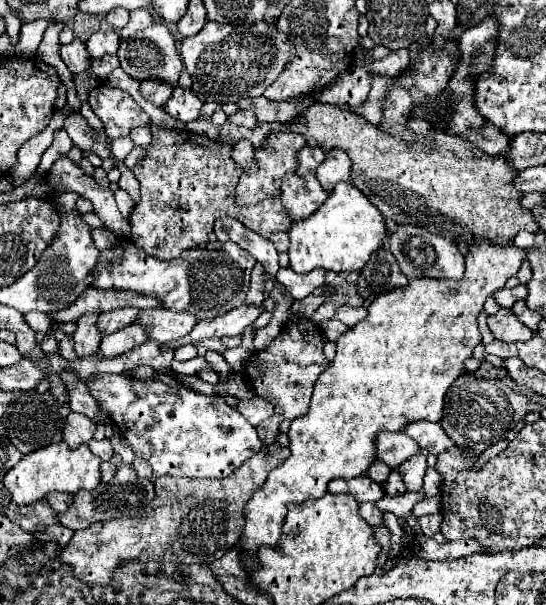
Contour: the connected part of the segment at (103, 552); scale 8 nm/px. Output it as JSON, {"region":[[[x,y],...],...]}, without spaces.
{"region":[[[264,446],[258,454],[254,454],[238,472],[234,472],[228,478],[214,480],[214,478],[168,478],[154,482],[156,496],[150,502],[149,508],[140,510],[138,516],[126,516],[110,520],[110,522],[96,522],[84,530],[76,530],[70,538],[68,546],[62,548],[58,560],[66,566],[70,566],[72,576],[86,586],[102,586],[106,588],[112,578],[114,570],[120,568],[124,562],[178,562],[178,564],[212,564],[214,560],[222,558],[242,536],[244,530],[244,506],[252,498],[252,492],[260,490],[270,474],[272,468],[284,462],[286,448],[280,446]]]}

